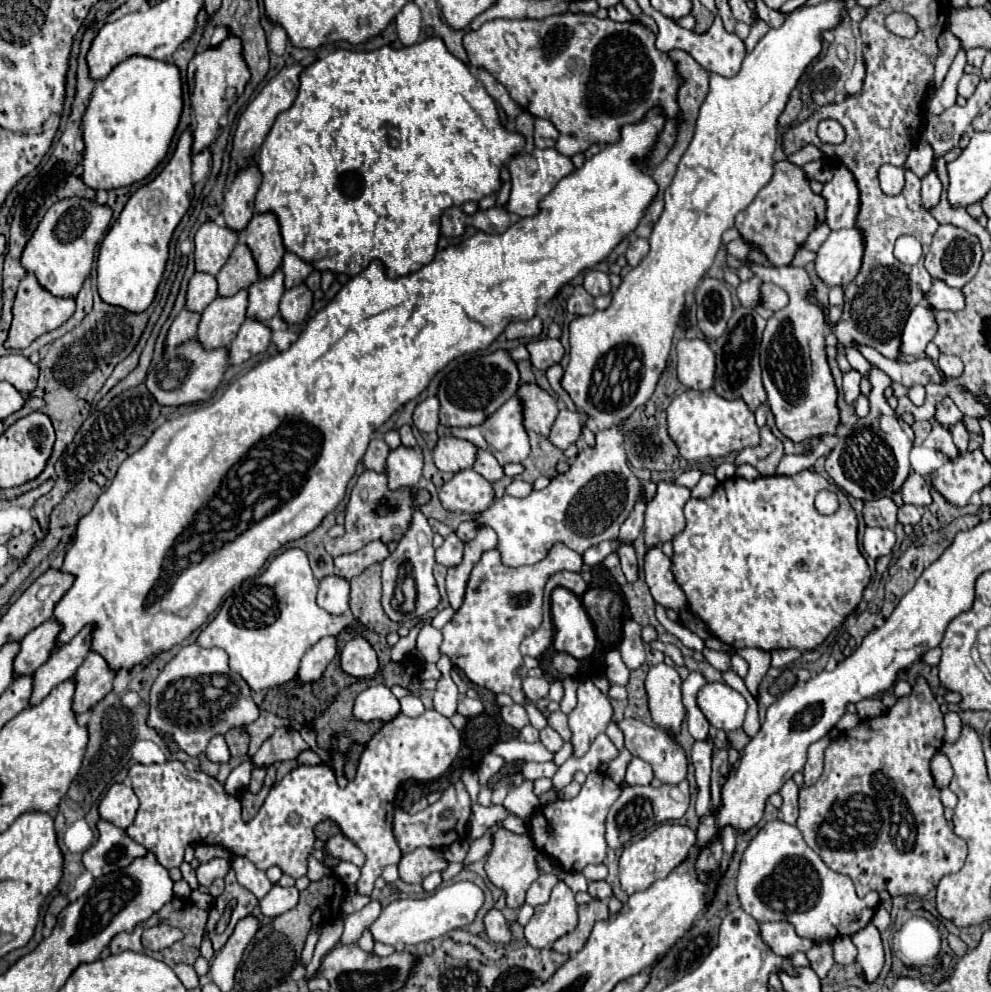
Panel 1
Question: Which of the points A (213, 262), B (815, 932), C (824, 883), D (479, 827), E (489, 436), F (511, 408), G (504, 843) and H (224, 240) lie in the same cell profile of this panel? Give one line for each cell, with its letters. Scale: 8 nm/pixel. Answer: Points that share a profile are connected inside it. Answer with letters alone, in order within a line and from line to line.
A H
B C
D
E F
G

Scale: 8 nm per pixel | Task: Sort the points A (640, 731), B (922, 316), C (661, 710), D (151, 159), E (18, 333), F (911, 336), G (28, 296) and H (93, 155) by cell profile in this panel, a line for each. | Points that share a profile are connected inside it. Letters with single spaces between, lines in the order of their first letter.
A
B F
C
D H
E G

